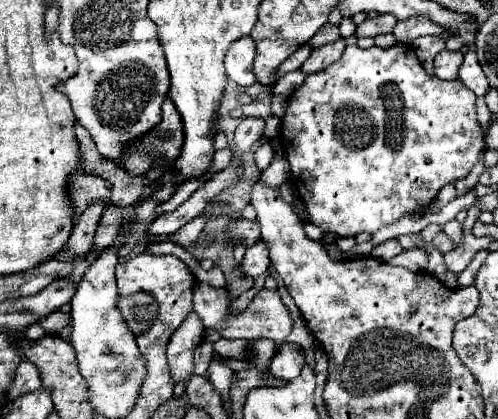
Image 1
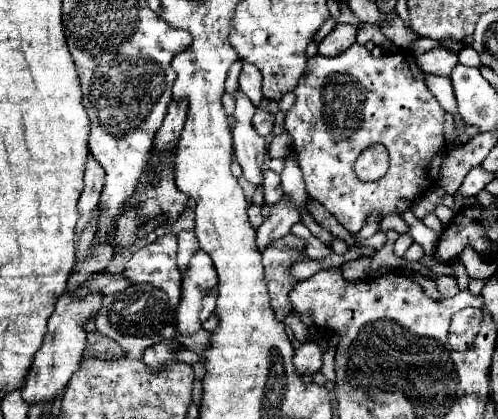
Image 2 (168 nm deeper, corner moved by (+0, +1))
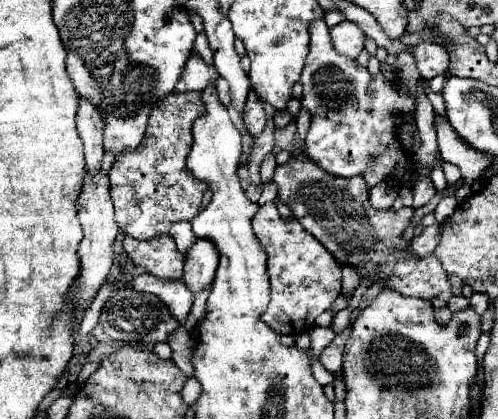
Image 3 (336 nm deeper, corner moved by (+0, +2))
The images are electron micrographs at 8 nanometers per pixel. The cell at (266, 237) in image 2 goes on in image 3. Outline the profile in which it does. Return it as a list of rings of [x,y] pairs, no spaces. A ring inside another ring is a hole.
[[[303,152],[291,156],[287,164],[277,166],[273,182],[277,184],[279,198],[283,202],[289,202],[297,192],[305,192],[305,226],[313,224],[313,236],[331,252],[337,264],[349,264],[363,270],[359,272],[361,280],[371,284],[383,282],[385,288],[397,290],[405,296],[425,298],[429,302],[433,298],[441,298],[445,302],[450,300],[452,285],[439,258],[433,252],[427,256],[409,252],[411,242],[405,240],[405,230],[413,216],[411,208],[373,210],[361,176],[333,178],[333,174],[325,174],[325,170],[313,166]]]

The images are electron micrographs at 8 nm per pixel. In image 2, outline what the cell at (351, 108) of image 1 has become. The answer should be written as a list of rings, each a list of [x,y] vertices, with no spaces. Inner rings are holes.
[[[353,43],[349,51],[343,51],[337,57],[315,55],[309,59],[305,75],[301,75],[293,93],[297,101],[285,115],[285,131],[293,137],[293,153],[299,159],[307,193],[309,197],[317,199],[351,235],[355,235],[367,223],[371,213],[377,211],[381,217],[397,213],[397,205],[401,201],[413,203],[435,187],[443,157],[447,155],[443,135],[445,109],[427,89],[423,71],[417,67],[411,53],[397,51],[373,57],[363,45]],[[375,143],[385,145],[389,151],[389,171],[377,181],[361,181],[355,173],[355,161]]]

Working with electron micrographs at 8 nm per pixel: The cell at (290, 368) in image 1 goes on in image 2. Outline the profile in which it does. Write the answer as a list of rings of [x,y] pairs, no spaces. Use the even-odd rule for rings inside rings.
[[[305,341],[305,343],[299,343],[295,347],[295,355],[293,355],[293,365],[297,369],[297,373],[301,377],[307,377],[307,375],[313,375],[319,371],[323,359],[321,359],[321,349],[315,341]]]

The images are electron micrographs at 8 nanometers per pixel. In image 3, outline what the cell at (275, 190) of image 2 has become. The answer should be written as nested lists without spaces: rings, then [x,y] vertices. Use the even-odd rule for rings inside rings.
[[[273,202],[259,208],[253,218],[253,232],[267,252],[267,274],[271,282],[271,300],[261,316],[277,334],[303,334],[315,318],[329,310],[341,294],[341,268],[327,248],[313,238],[295,218],[283,220]]]

